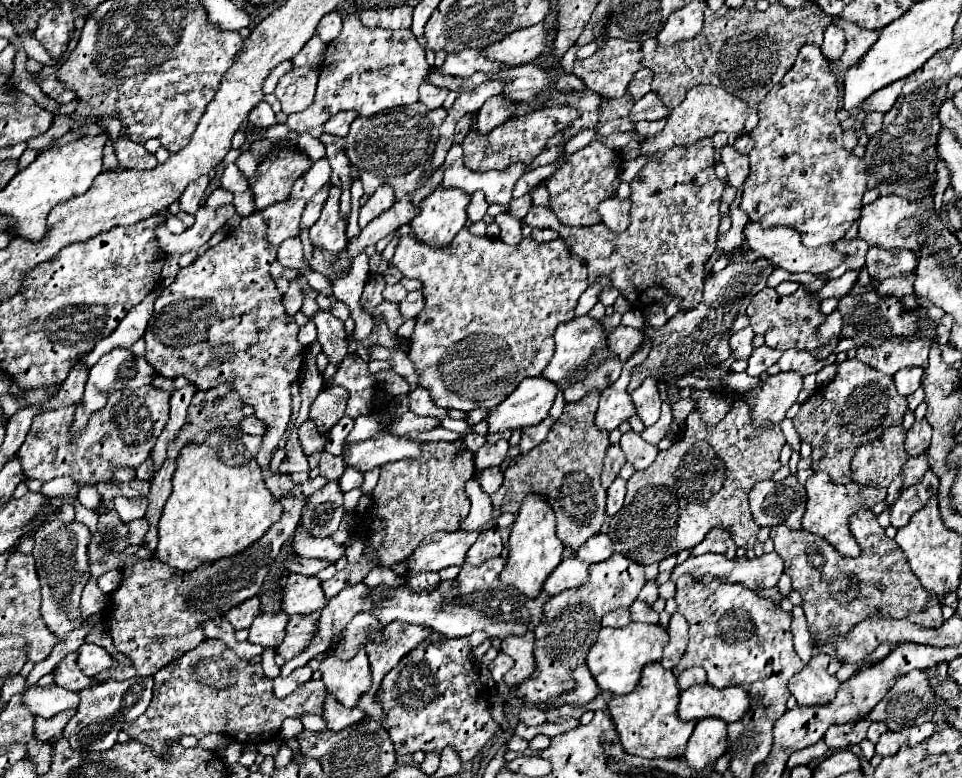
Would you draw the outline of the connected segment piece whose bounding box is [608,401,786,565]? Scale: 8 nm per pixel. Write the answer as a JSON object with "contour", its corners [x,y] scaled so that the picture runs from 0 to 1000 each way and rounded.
{"contour":[[[773,515],[763,518],[755,536],[744,546],[730,544],[728,528],[719,526],[711,539],[709,559],[699,569],[699,575],[692,580],[684,580],[684,587],[676,600],[659,605],[659,611],[653,616],[649,649],[642,662],[636,665],[636,672],[632,677],[638,706],[653,719],[659,719],[661,724],[676,726],[709,706],[719,706],[742,677],[755,680],[767,703],[784,706],[790,677],[780,662],[778,631],[786,618],[800,616],[809,605],[809,585],[815,569],[817,567],[811,546],[784,549],[780,526]]]}

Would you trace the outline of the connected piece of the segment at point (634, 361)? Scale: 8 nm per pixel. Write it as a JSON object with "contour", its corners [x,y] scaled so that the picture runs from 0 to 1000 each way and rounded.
{"contour":[[[669,431],[667,443],[653,459],[653,464],[647,472],[647,482],[642,485],[640,492],[636,492],[632,500],[626,503],[624,508],[624,523],[620,528],[620,544],[622,549],[636,554],[640,551],[647,541],[651,541],[655,533],[659,533],[659,518],[655,513],[655,508],[651,505],[651,497],[655,492],[655,482],[659,477],[661,469],[665,469],[667,464],[672,464],[674,454],[678,449],[678,438],[674,431]]]}

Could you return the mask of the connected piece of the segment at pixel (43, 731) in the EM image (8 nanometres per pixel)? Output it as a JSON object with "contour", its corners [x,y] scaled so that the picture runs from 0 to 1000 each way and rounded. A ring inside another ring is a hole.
{"contour":[[[73,914],[73,919],[58,919],[56,924],[37,924],[35,927],[35,947],[40,952],[50,952],[54,947],[60,947],[75,919],[77,919],[77,914]]]}

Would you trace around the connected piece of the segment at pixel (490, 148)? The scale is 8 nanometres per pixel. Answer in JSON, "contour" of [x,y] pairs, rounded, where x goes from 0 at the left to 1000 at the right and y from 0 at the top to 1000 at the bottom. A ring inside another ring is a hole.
{"contour":[[[586,132],[586,135],[576,135],[576,138],[563,138],[563,140],[551,143],[551,145],[543,148],[543,150],[528,153],[526,158],[518,161],[516,166],[511,166],[511,168],[505,171],[505,174],[497,171],[497,166],[493,166],[493,158],[491,158],[489,171],[486,171],[484,179],[482,179],[482,202],[484,202],[484,215],[491,217],[491,220],[501,222],[501,220],[507,220],[507,217],[526,217],[526,215],[530,215],[532,210],[545,210],[545,212],[551,212],[551,210],[555,207],[555,202],[559,202],[559,199],[568,192],[570,179],[576,176],[578,171],[586,168],[586,166],[588,166],[593,158],[597,158],[601,150],[603,150],[601,140],[597,140],[597,138],[593,138],[593,135]]]}

